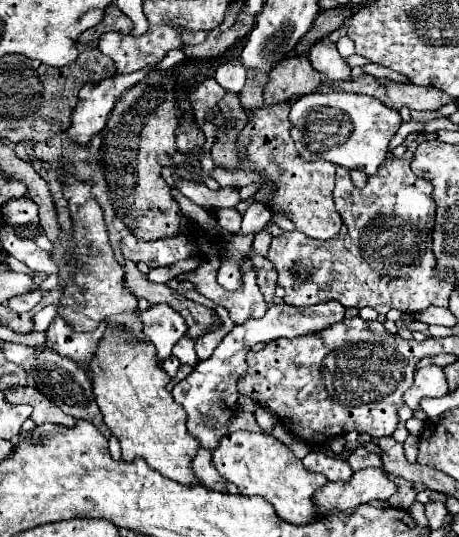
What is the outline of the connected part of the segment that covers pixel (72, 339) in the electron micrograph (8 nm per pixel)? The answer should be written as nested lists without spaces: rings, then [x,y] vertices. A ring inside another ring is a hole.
[[[54,318],[54,322],[48,328],[46,346],[54,348],[60,356],[66,356],[86,368],[94,356],[94,348],[98,346],[102,332],[104,332],[104,326],[100,326],[94,332],[80,334],[80,332],[74,332],[62,318]]]

